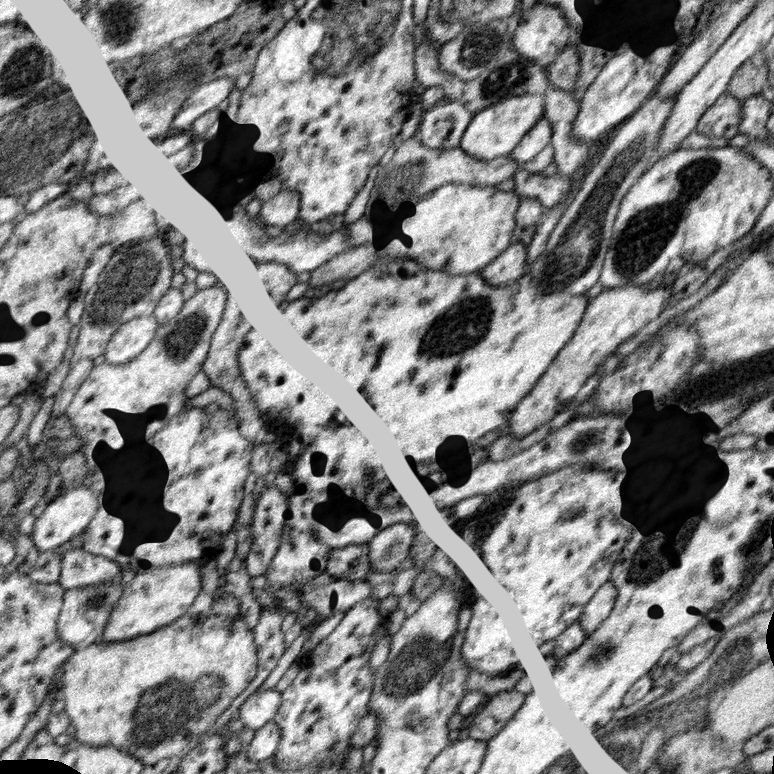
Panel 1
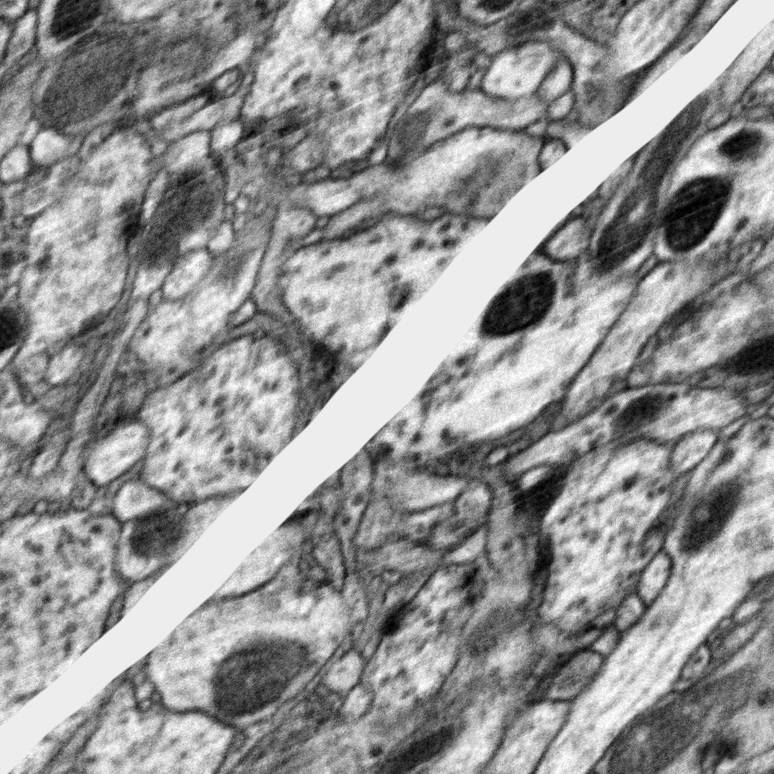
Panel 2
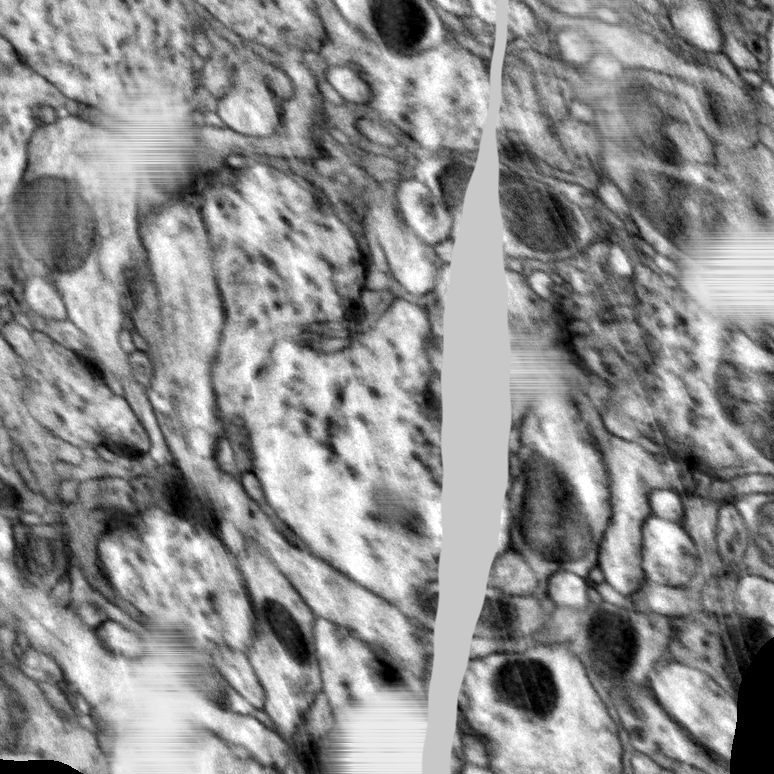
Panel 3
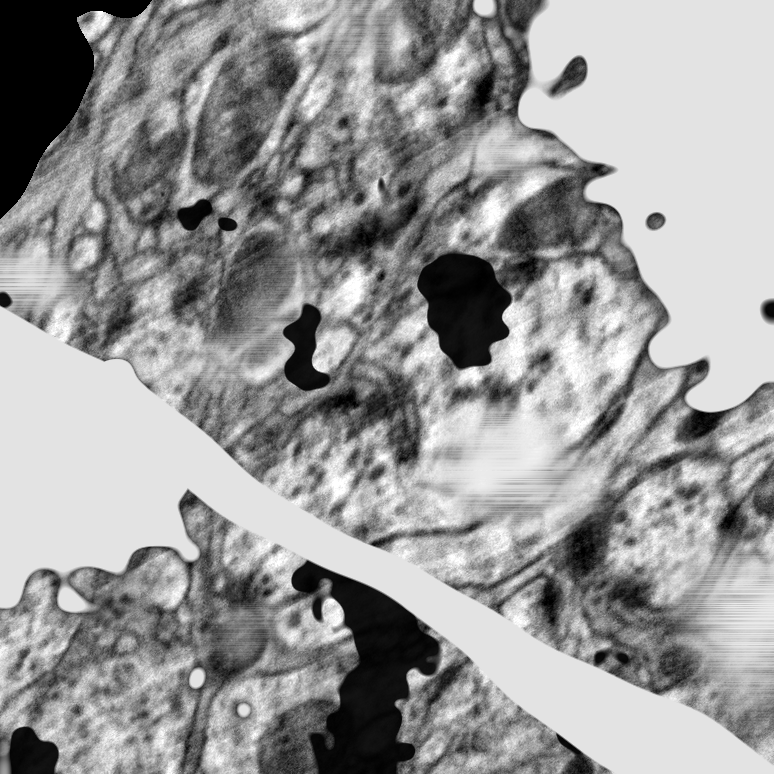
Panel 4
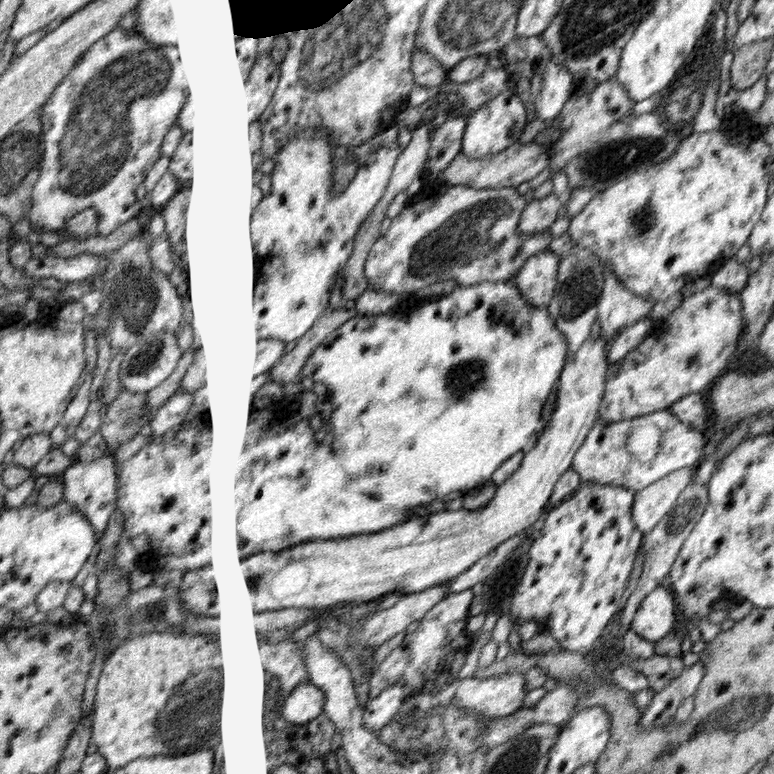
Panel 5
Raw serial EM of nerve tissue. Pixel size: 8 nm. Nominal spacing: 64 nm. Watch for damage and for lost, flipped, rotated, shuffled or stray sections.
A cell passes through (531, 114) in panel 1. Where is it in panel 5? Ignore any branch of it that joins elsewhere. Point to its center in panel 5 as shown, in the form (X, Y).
(499, 125)

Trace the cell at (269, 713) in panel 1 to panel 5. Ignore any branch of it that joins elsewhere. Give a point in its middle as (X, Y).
(306, 702)

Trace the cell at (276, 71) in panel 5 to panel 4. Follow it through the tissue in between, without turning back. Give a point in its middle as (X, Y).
(321, 94)

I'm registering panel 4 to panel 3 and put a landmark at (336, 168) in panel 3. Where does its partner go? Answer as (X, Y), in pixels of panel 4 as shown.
(238, 444)

